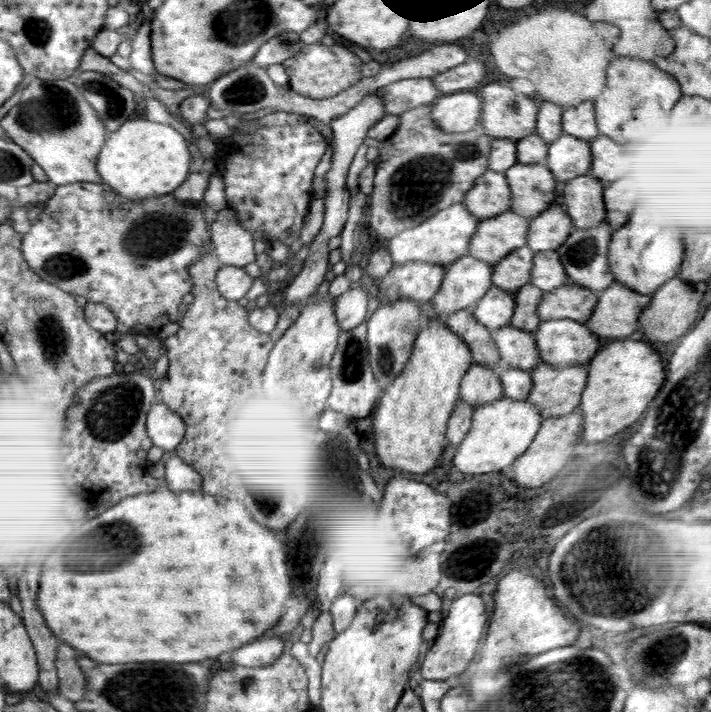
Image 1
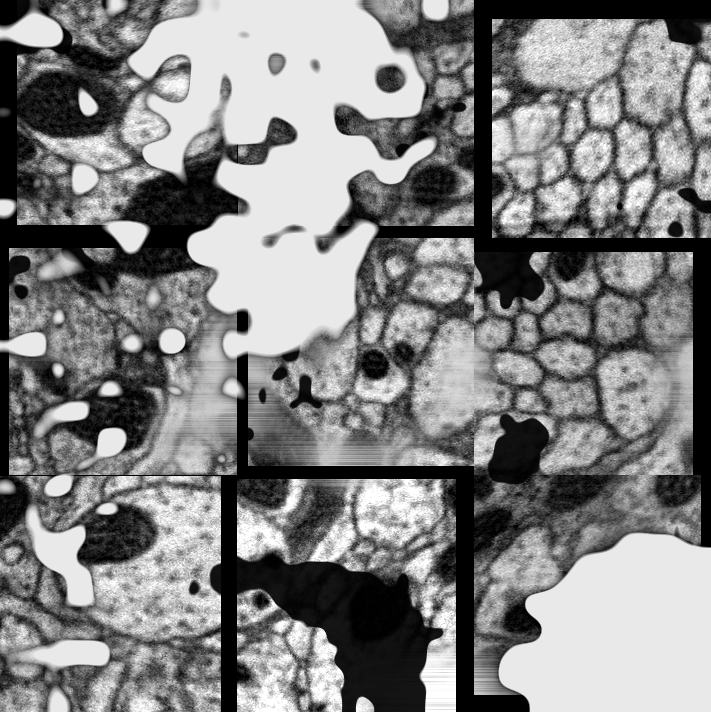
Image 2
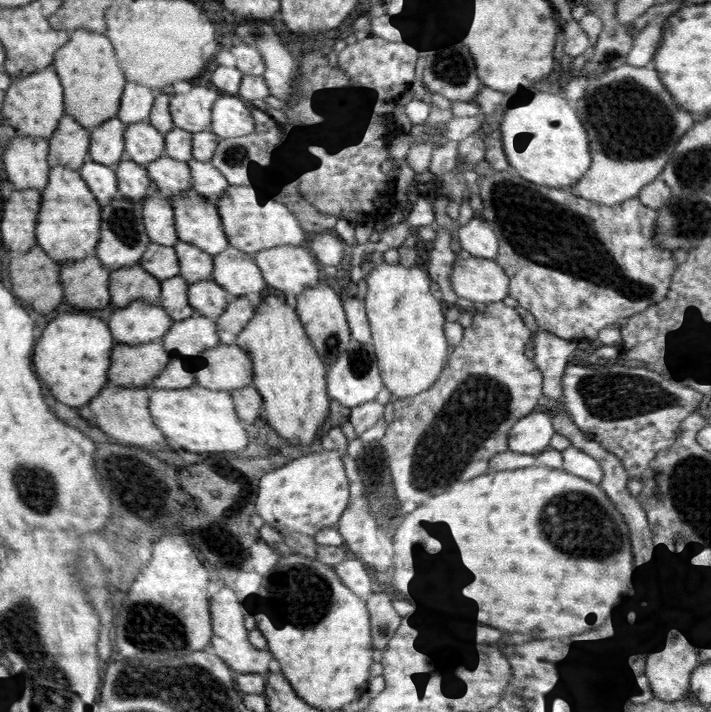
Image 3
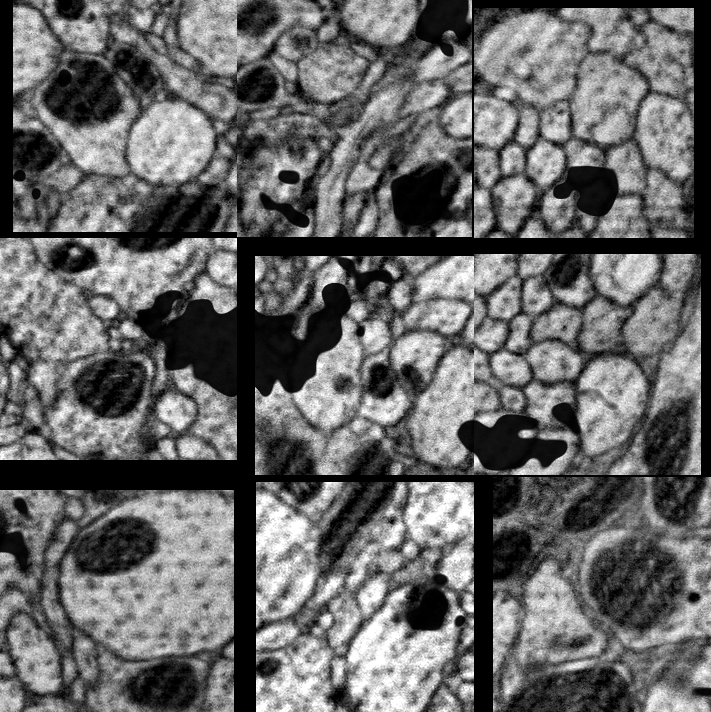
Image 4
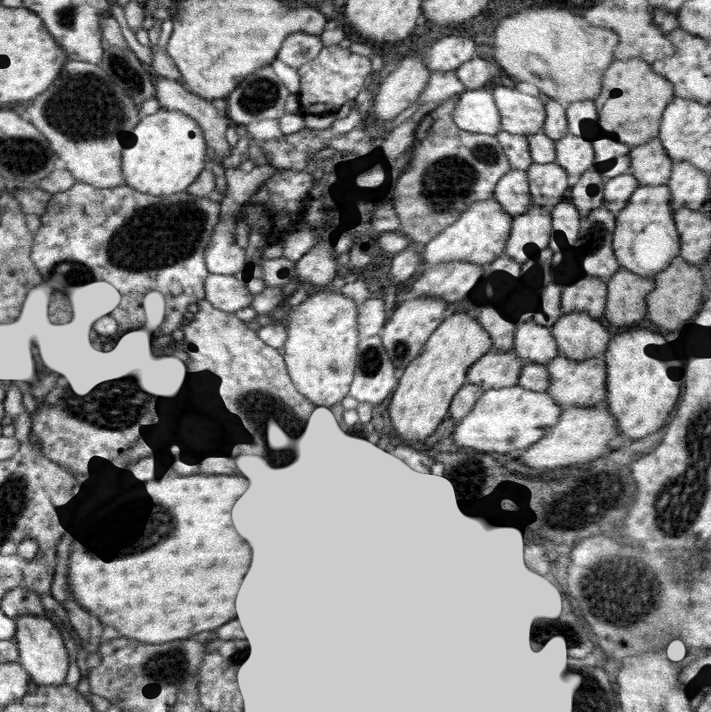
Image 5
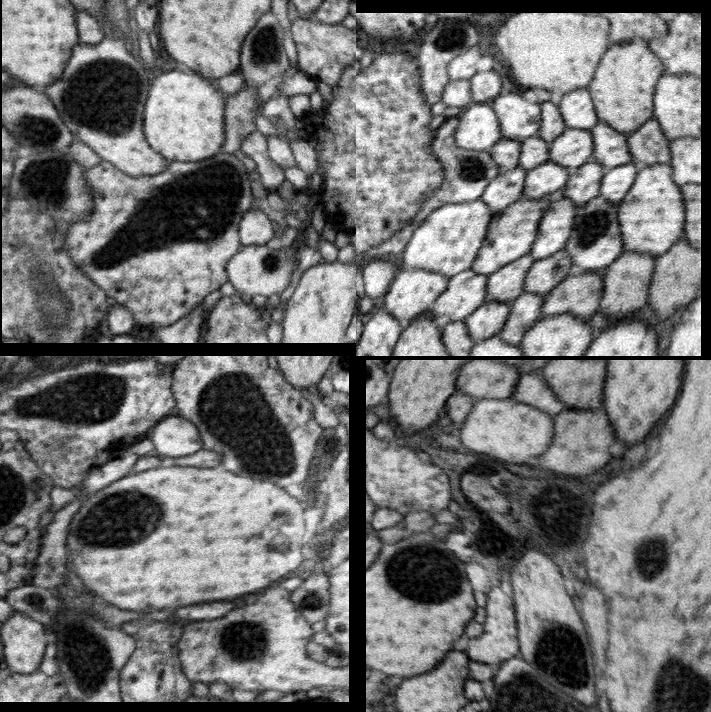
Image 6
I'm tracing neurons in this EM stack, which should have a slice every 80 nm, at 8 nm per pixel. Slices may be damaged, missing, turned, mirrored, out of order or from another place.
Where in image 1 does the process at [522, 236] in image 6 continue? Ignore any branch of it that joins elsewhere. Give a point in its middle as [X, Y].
[498, 237]

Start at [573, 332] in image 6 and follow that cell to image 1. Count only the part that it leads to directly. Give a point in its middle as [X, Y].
[562, 343]

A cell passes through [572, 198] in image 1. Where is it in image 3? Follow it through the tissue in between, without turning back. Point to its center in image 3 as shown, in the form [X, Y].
[133, 183]

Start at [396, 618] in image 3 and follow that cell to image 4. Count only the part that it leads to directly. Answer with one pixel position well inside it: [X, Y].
[347, 620]

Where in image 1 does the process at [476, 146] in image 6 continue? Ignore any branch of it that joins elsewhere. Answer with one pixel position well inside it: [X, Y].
[459, 112]

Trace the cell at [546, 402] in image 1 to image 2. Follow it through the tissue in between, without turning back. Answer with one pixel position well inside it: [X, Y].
[576, 399]

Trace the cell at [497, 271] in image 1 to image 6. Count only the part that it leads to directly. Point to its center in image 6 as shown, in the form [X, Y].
[506, 285]

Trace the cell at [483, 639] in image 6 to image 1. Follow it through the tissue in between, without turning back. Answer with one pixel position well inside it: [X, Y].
[454, 648]

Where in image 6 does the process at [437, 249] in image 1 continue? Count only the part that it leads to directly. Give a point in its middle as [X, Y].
[451, 238]

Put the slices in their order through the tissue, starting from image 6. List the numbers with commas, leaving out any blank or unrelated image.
6, 3, 2, 5, 4, 1

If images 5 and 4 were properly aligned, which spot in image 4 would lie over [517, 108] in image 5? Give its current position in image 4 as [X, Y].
[494, 115]

